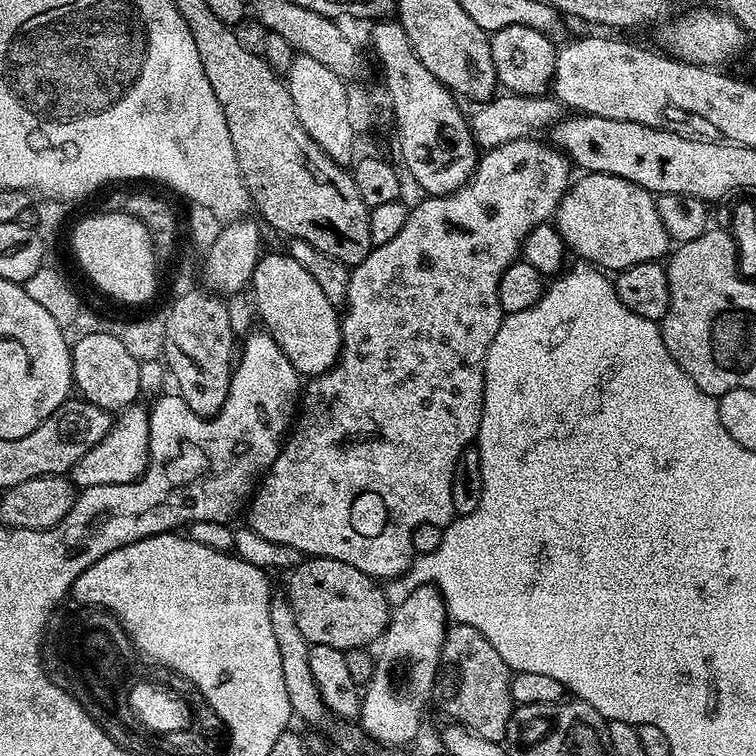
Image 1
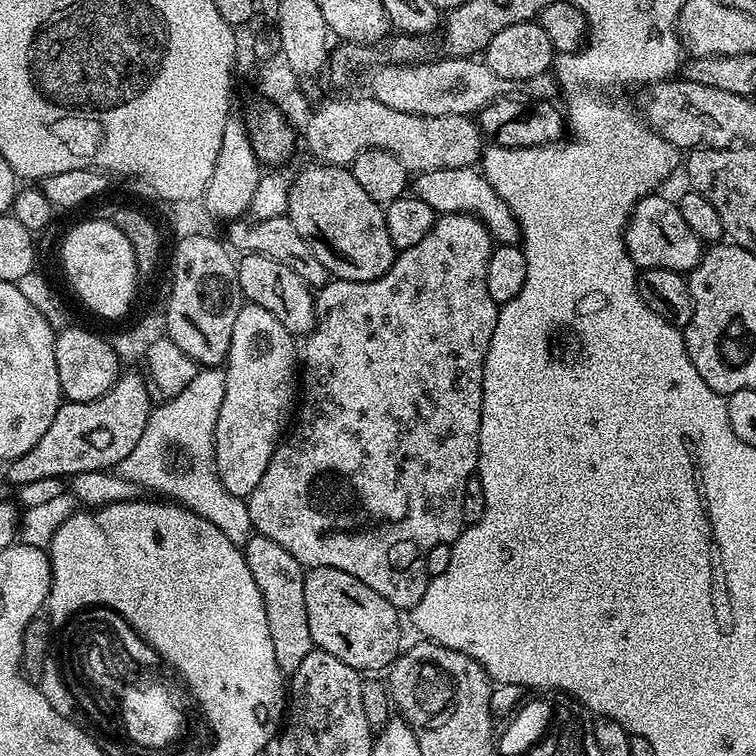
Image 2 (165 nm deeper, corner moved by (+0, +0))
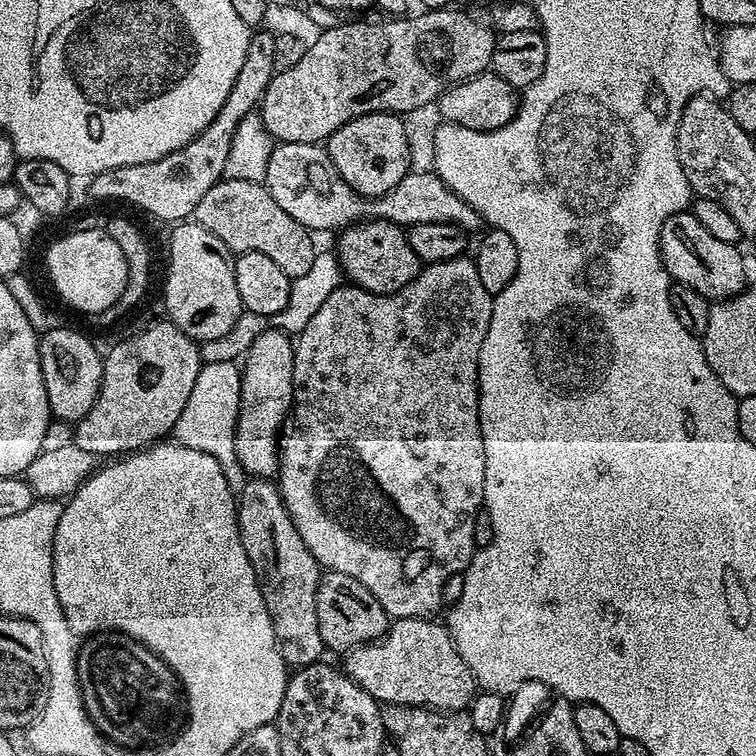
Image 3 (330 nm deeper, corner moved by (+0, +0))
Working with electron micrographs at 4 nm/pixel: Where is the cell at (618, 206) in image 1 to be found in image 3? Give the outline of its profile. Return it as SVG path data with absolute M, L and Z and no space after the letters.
M691 210L674 214L662 226L660 257L668 275L675 283L690 286L690 290L702 294L709 302L727 300L744 291L744 260L740 250L737 245L714 238L714 234L706 231L702 222L694 218Z

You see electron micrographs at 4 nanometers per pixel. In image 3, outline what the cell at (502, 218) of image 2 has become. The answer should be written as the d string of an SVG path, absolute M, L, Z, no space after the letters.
M286 142L277 143L270 154L269 162L266 167L266 174L263 185L268 189L270 198L294 218L302 227L307 228L313 234L319 232L339 233L341 230L349 228L351 224L358 224L361 220L385 220L391 224L401 226L411 226L421 224L422 222L446 222L447 224L456 224L465 230L481 227L482 221L480 215L472 209L442 178L436 175L435 171L416 172L409 170L398 182L398 186L393 186L391 190L386 190L386 194L381 196L361 196L360 193L353 190L352 187L338 174L334 162L328 159L325 149L320 144L307 144L306 142Z

